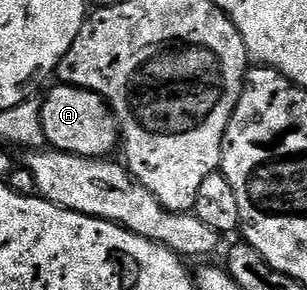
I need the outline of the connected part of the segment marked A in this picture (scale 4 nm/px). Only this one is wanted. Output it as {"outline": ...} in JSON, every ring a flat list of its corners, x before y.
{"outline":[[57,83,47,89,48,97,42,100,42,130,44,139,57,152,69,152,75,156,108,158,118,148,116,116,108,103,98,94,85,88,71,88]]}

